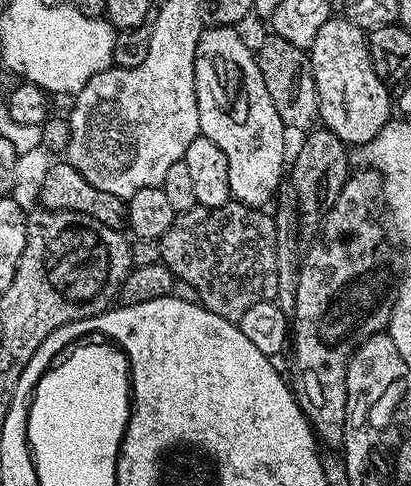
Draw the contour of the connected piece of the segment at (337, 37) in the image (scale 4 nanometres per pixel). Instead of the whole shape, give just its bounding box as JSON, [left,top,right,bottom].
[308,16,392,146]

